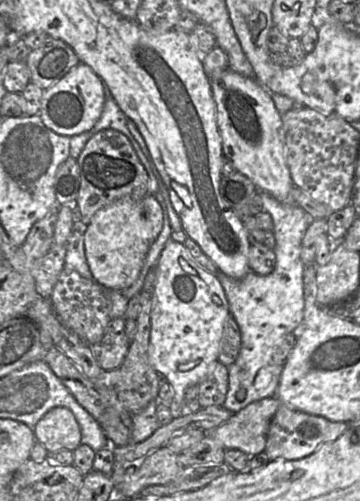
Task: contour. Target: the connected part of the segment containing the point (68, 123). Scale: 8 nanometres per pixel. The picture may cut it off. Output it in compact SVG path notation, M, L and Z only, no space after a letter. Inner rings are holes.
M84 63L74 66L64 77L44 90L39 117L46 128L56 134L72 137L90 130L100 118L107 88L101 78Z

